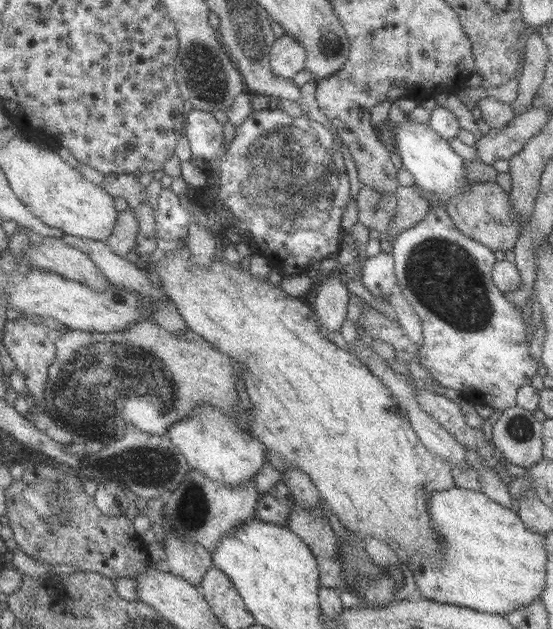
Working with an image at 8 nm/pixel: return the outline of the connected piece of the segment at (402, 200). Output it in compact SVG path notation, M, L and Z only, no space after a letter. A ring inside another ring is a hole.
M399 185L395 193L397 197L397 208L395 218L389 230L389 236L382 237L394 244L403 231L413 228L427 216L431 202L423 198L413 188Z

